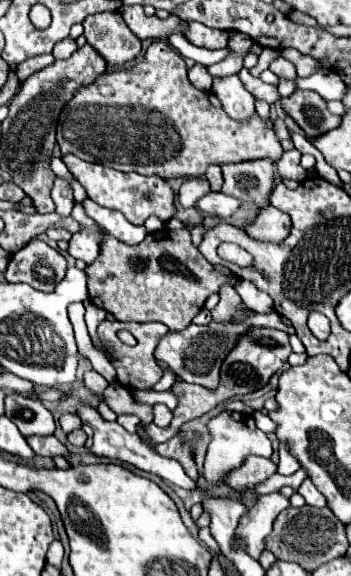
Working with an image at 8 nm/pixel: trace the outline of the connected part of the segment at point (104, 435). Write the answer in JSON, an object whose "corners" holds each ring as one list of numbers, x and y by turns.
{"corners":[[78,405,76,415,78,415,86,425,92,427,92,431,94,431,94,443,92,443,90,451,96,453,98,457,120,459,120,461,124,461,124,463,130,463,130,465,134,465,134,467,138,467,138,469,142,469,142,471,154,473,154,475,166,479,168,483,178,485,178,487,184,487,184,489,194,489,194,487,196,487,196,483,184,473,182,465,180,465,176,459,166,459,164,455,158,455,158,453,154,453,152,449,146,449,146,445,142,443,142,439,140,439,136,433,124,431,118,423,108,423,106,419,102,419,102,415,100,415,94,407]]}

